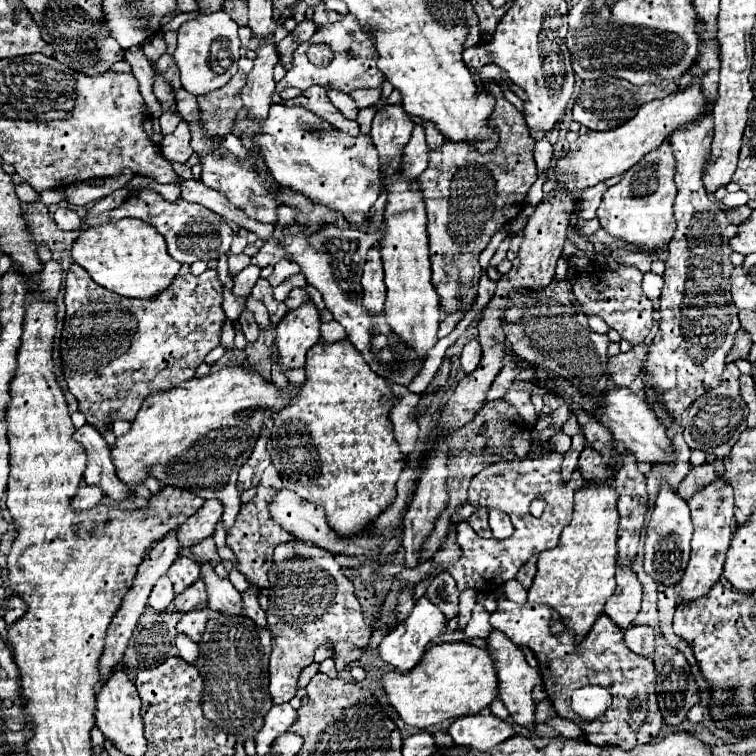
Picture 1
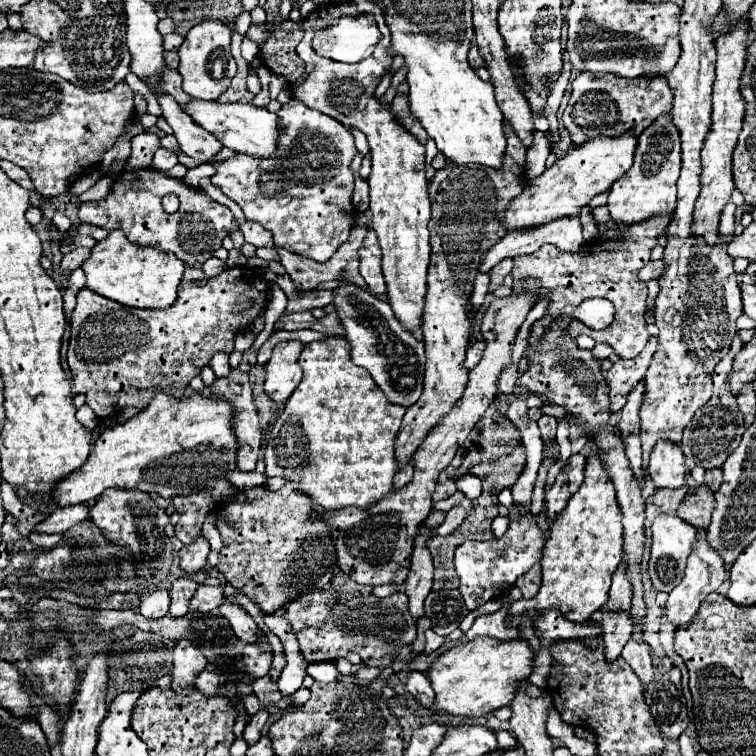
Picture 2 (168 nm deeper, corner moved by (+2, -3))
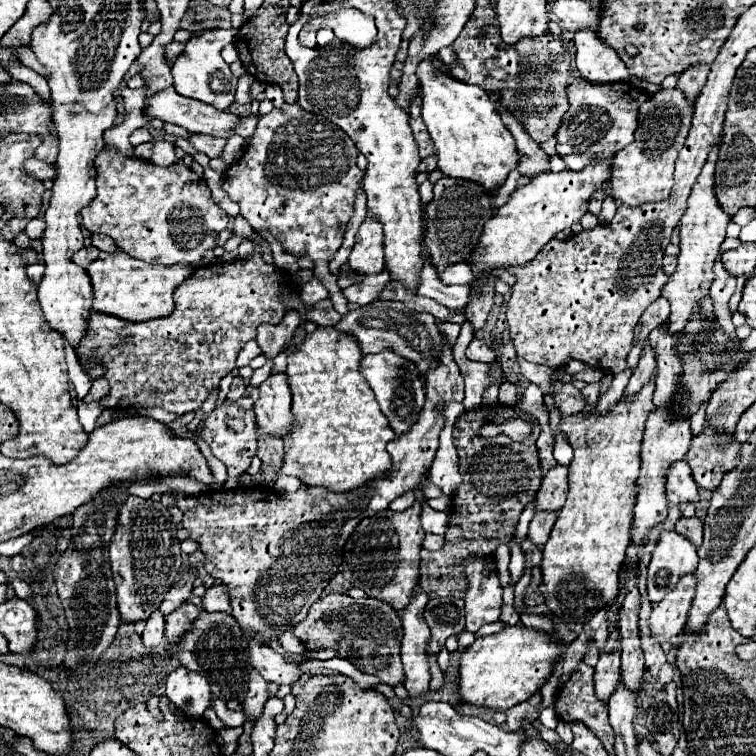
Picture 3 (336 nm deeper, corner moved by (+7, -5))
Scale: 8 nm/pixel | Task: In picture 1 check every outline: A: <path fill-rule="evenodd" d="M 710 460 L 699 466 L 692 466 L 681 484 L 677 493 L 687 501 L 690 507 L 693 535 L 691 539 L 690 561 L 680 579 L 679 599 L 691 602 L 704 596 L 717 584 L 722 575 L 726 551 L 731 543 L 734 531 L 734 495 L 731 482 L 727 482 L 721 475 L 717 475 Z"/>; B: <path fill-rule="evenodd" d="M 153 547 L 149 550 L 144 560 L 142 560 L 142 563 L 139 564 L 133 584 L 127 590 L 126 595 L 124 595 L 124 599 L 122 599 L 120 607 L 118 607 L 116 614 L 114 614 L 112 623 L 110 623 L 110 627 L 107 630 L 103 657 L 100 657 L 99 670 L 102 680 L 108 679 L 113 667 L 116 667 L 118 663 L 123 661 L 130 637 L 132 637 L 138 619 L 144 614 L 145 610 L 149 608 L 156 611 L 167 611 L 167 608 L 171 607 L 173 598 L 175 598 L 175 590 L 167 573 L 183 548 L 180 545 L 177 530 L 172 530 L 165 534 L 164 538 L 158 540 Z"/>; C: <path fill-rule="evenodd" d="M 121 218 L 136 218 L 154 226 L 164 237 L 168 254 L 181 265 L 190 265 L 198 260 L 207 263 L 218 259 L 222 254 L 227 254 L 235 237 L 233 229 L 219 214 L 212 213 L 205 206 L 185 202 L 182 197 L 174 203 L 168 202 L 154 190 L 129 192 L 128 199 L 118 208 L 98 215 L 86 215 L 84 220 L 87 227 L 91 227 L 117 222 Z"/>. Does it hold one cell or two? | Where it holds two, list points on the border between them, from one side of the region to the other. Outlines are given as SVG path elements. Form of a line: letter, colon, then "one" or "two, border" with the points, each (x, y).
A: two, border (717, 477), (706, 483), (687, 501)
B: two, border (166, 575), (162, 575), (152, 587), (147, 597), (146, 605), (148, 607)
C: one

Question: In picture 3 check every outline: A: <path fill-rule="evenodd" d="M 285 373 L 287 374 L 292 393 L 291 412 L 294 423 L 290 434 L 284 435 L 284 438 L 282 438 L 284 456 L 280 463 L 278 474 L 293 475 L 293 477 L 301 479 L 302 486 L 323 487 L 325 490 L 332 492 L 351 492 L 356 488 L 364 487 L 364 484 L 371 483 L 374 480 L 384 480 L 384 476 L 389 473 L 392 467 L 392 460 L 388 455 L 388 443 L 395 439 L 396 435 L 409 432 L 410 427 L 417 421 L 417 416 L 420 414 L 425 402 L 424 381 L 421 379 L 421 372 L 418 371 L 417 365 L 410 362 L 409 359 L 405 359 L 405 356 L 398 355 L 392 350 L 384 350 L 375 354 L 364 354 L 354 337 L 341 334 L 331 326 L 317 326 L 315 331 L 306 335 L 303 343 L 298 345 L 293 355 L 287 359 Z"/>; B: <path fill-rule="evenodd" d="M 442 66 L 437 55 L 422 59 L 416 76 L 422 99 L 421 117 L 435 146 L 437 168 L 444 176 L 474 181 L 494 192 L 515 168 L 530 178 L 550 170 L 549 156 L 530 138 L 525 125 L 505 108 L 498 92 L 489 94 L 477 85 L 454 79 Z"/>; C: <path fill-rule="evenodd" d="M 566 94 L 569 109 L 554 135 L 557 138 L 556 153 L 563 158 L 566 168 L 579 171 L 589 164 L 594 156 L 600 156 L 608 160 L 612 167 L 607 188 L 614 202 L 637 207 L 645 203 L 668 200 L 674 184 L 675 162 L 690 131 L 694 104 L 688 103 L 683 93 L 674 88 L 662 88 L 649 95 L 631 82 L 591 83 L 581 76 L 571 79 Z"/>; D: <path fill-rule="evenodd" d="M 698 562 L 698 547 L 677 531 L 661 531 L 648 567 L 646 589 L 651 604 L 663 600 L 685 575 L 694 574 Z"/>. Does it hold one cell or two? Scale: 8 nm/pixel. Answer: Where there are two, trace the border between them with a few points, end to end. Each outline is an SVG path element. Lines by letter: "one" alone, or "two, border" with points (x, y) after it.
A: two, border (363, 353), (359, 359), (359, 372), (366, 380), (378, 407), (396, 434)
B: two, border (490, 94), (489, 98), (495, 105), (502, 123), (514, 139), (518, 157), (516, 167)
C: two, border (650, 95), (638, 107), (637, 126), (634, 130), (632, 141), (623, 146), (609, 160)
D: one

